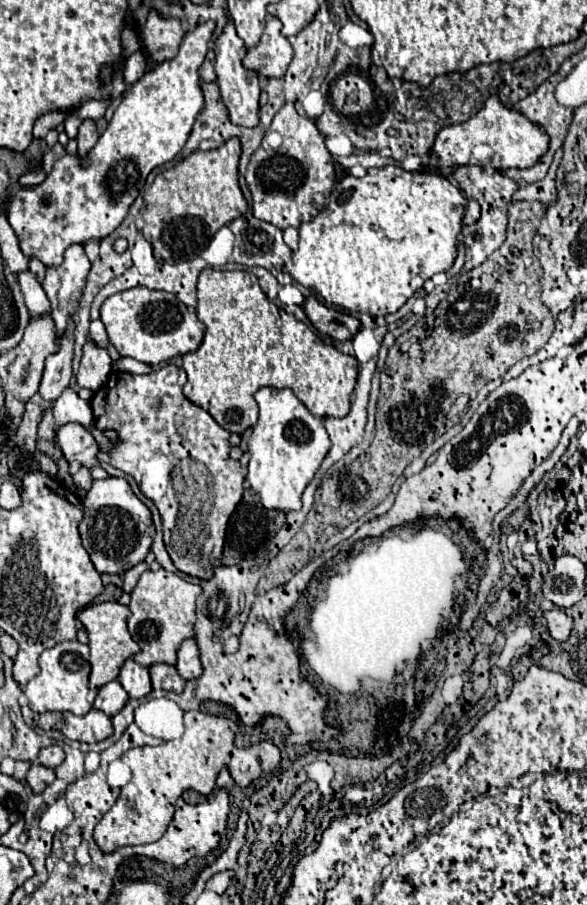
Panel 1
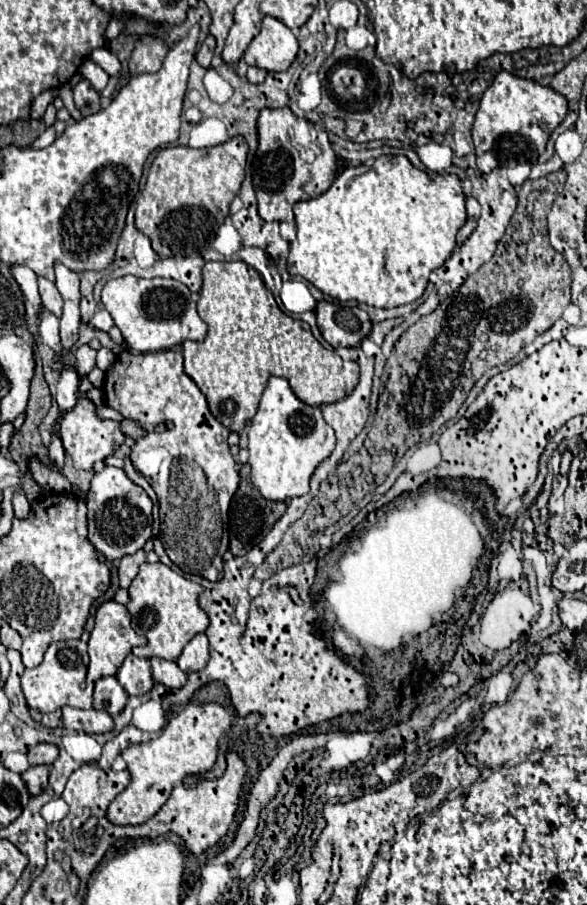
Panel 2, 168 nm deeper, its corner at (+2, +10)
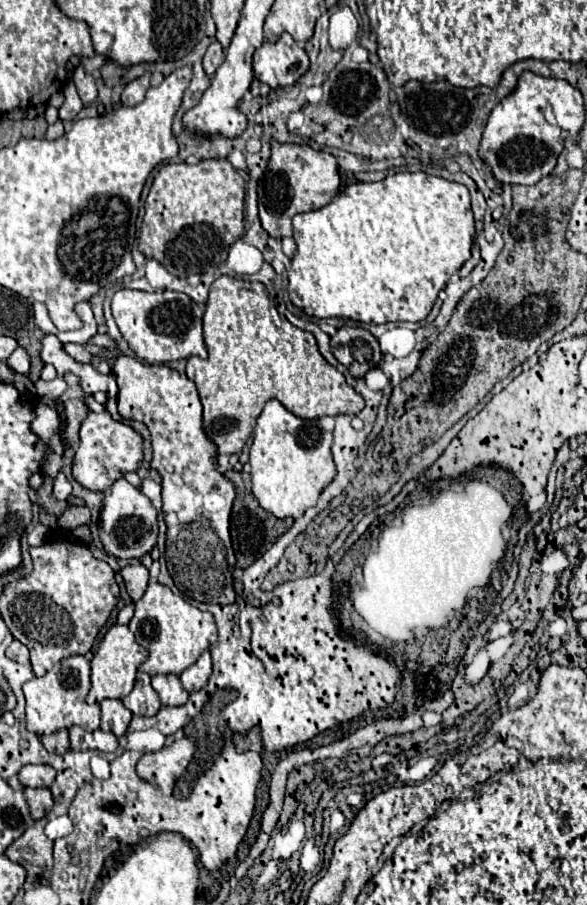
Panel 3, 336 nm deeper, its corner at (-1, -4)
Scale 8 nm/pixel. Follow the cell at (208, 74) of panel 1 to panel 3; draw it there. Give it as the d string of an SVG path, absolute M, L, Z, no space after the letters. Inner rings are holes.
M212 42L204 54L204 70L208 76L214 76L216 68L224 62L224 50L220 46L220 42Z

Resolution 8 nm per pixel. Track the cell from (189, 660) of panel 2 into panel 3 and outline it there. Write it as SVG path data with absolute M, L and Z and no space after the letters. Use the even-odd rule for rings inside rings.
M204 652L190 668L186 668L180 674L180 682L182 682L184 690L196 692L206 686L210 674L212 674L212 658L210 658L210 652Z

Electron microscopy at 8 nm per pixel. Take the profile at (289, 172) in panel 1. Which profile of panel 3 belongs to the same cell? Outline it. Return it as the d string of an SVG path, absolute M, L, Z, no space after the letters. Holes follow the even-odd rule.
M272 140L272 156L268 168L258 182L258 208L262 228L272 238L292 236L292 218L300 212L312 212L326 206L340 188L338 164L332 154L312 150L310 146L278 144Z

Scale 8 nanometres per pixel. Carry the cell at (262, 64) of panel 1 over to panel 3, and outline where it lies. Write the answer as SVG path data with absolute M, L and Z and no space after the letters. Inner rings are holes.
M286 32L278 42L264 42L254 52L254 78L270 88L292 86L308 66L308 54Z

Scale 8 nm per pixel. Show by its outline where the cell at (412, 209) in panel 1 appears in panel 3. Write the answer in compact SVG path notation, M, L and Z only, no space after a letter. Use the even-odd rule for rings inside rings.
M398 172L394 176L384 178L382 182L370 182L370 184L356 182L356 184L350 184L340 194L336 194L328 206L324 206L320 210L306 212L306 214L296 214L294 216L294 240L296 240L298 252L294 254L292 268L288 272L288 280L290 280L288 294L290 294L290 302L296 308L300 308L304 314L316 316L316 318L356 320L362 324L370 324L370 322L386 324L386 322L398 322L398 320L422 322L430 314L430 310L438 298L438 292L448 284L450 276L454 272L458 272L462 268L462 264L470 258L470 248L474 242L474 216L470 210L470 194L464 184L450 182L440 176L430 176L426 172Z

